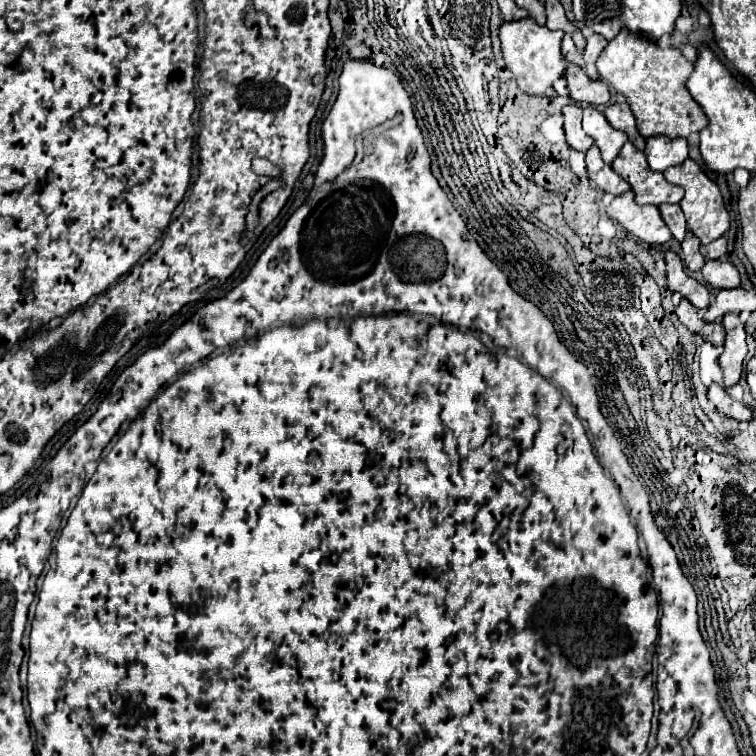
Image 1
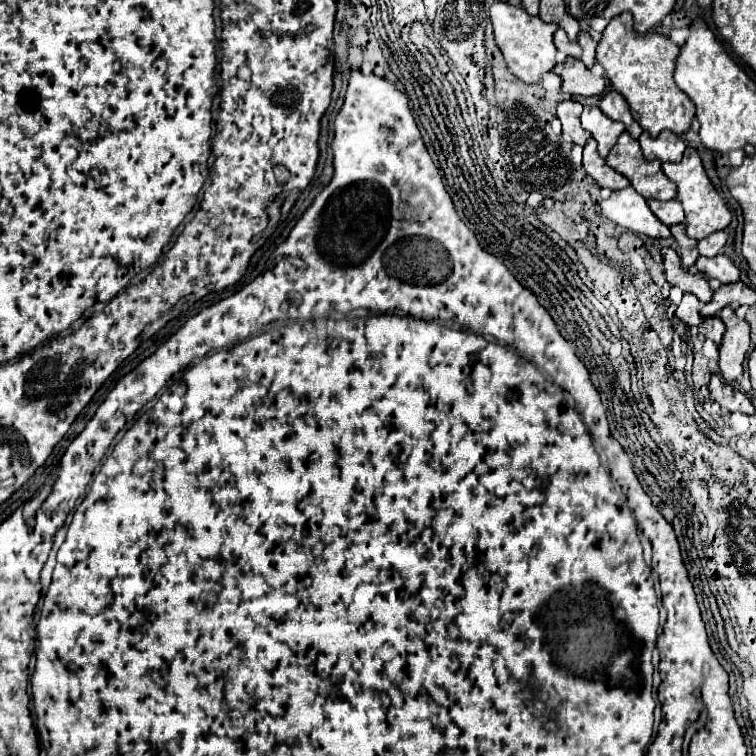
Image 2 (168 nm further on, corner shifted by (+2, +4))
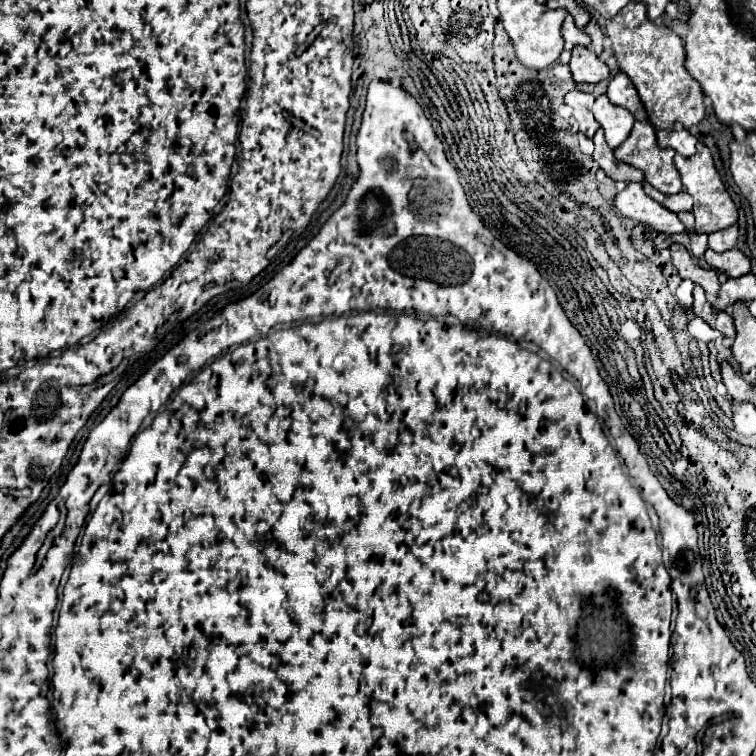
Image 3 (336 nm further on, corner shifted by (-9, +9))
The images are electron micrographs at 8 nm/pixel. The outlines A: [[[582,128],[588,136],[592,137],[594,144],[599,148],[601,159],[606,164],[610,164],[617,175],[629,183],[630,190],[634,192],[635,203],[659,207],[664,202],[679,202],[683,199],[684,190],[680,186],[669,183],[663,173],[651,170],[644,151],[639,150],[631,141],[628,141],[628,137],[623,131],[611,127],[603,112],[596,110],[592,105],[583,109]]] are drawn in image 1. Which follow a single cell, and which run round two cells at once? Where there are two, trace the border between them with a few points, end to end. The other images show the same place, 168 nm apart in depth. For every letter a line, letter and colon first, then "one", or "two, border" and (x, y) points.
A: two, border (628, 141), (620, 148), (611, 164)

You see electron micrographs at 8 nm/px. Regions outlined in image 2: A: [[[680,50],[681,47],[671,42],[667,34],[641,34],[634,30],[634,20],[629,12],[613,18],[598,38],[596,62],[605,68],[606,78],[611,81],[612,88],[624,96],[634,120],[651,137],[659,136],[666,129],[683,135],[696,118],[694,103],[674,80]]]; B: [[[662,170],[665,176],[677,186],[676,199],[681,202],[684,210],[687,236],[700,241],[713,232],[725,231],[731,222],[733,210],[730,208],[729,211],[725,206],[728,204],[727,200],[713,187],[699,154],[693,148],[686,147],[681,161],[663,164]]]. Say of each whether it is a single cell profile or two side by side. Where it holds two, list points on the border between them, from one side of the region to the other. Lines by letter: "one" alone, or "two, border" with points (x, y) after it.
A: one
B: one

